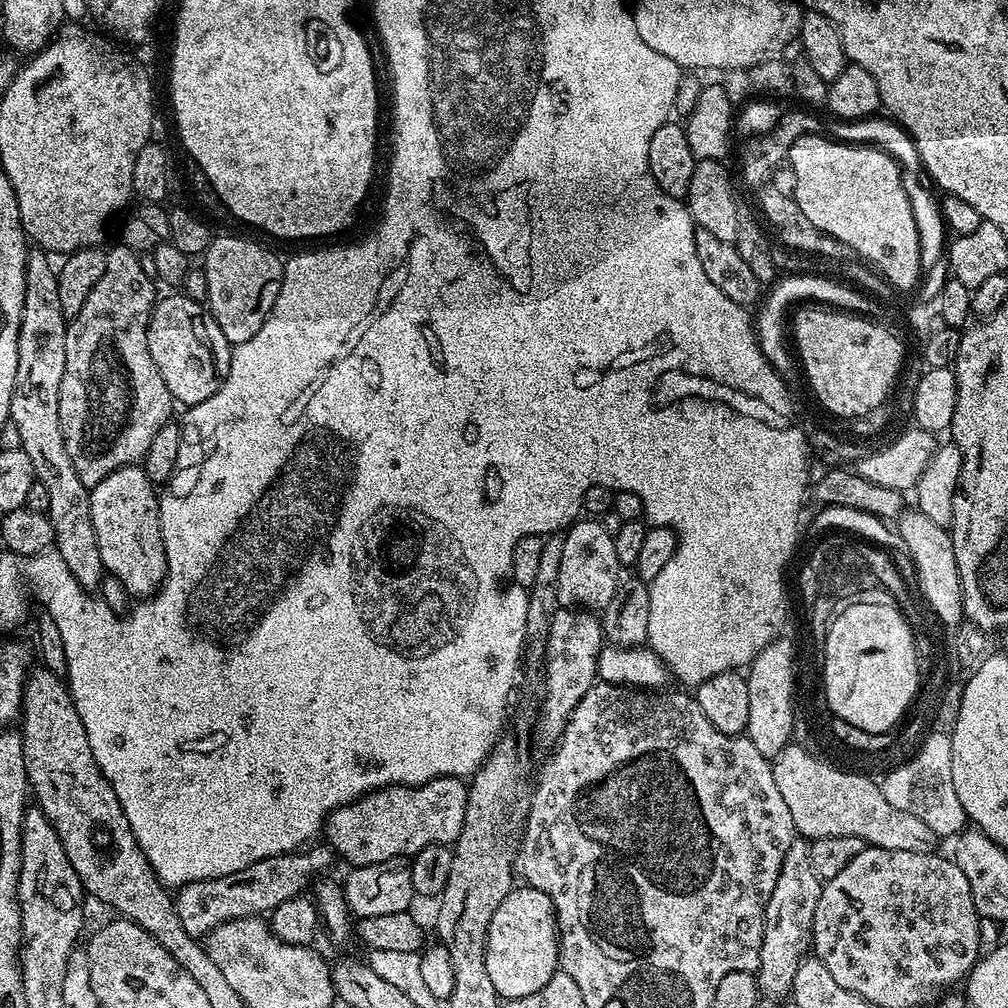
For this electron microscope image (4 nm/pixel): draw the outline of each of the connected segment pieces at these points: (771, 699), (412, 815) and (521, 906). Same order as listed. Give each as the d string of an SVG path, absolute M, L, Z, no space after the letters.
M770 641L746 669L750 690L750 718L746 735L750 742L754 742L754 746L758 746L758 754L769 758L775 758L793 739L794 696L788 692L788 675L793 670L789 667L788 659L789 645Z
M439 776L425 784L390 784L386 788L378 788L375 792L367 793L359 796L352 804L344 804L341 808L336 808L327 818L326 836L328 832L327 843L334 849L335 855L340 856L344 860L349 860L349 865L361 868L362 866L370 866L378 862L386 862L387 860L399 860L401 858L411 858L416 855L418 850L422 850L422 846L430 846L431 844L447 844L451 845L457 838L458 834L462 834L462 822L466 822L466 802L468 801L468 784L459 776Z
M527 886L513 887L511 894L494 910L494 918L490 918L490 930L486 942L486 974L490 974L490 982L494 982L497 997L504 1000L526 998L526 994L534 994L534 990L542 990L546 982L558 970L560 941L556 927L556 908L551 898L542 894L542 890Z

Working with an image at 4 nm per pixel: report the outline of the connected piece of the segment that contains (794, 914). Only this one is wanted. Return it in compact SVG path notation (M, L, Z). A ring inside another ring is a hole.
M807 839L793 840L790 850L786 850L786 858L782 858L782 870L778 870L774 894L770 894L770 902L766 902L762 950L754 975L761 997L767 999L769 996L770 999L776 1000L779 996L787 997L791 993L794 974L798 974L798 966L809 953L812 943L814 906L818 906L822 882L810 866L808 845Z

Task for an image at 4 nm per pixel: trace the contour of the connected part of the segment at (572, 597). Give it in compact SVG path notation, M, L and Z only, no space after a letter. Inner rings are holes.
M580 518L563 533L562 566L558 566L558 586L556 587L556 603L561 608L577 610L602 610L614 598L614 590L622 579L622 565L618 562L618 554L614 554L612 536L596 518Z

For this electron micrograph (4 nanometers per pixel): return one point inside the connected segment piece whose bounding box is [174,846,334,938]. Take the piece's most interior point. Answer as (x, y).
(202, 906)

